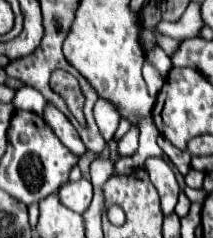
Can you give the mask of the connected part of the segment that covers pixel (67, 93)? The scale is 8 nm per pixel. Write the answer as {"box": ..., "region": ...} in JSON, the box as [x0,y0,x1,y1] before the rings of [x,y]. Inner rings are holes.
{"box":[50,71,84,123],"region":[[[54,71],[52,79],[50,79],[50,87],[66,101],[66,105],[68,105],[70,113],[76,117],[76,121],[84,123],[84,113],[82,113],[84,95],[78,87],[78,81],[66,71]]]}

